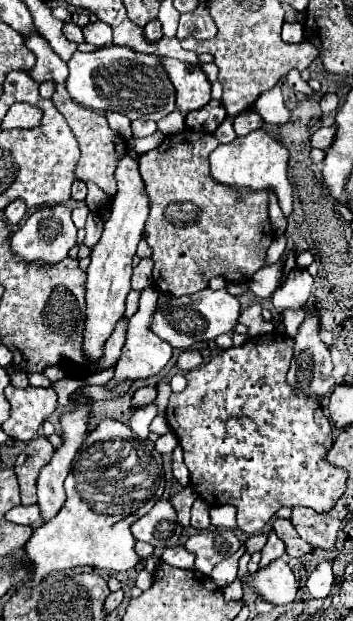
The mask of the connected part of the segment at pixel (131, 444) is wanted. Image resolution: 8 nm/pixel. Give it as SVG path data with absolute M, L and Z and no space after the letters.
M100 421L78 449L64 487L68 499L60 513L34 529L26 543L26 559L34 565L32 585L52 571L78 565L128 571L144 561L134 551L136 539L130 533L130 525L154 507L166 487L162 455L150 439L138 439L120 421Z

